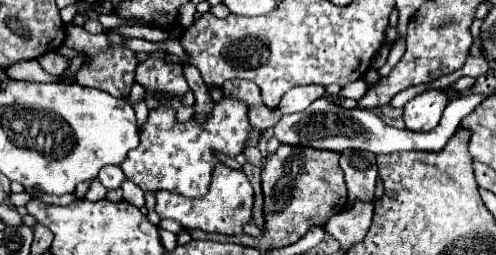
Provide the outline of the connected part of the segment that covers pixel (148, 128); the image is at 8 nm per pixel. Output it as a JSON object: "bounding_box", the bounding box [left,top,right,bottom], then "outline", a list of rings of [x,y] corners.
{"bounding_box":[121,99,249,197],"outline":[[[235,99],[219,101],[203,125],[199,125],[195,119],[177,123],[173,109],[159,107],[149,113],[149,119],[139,131],[141,145],[125,157],[121,169],[127,179],[139,185],[143,191],[155,193],[167,189],[185,197],[203,197],[209,191],[211,171],[219,163],[213,155],[213,149],[233,159],[245,149],[249,129],[247,105]]]}

